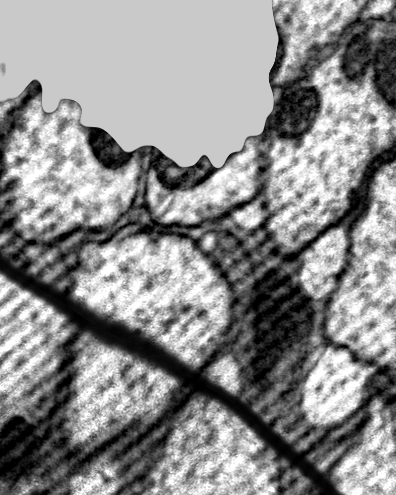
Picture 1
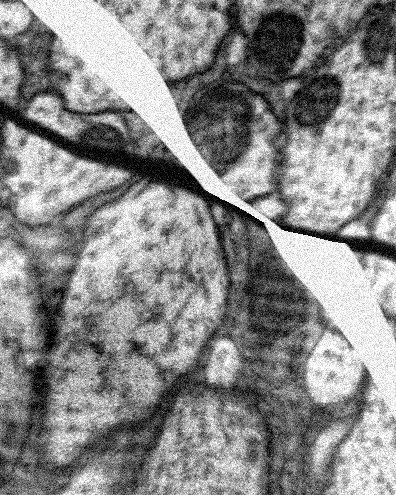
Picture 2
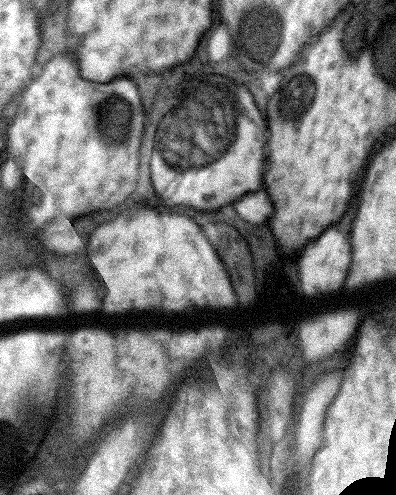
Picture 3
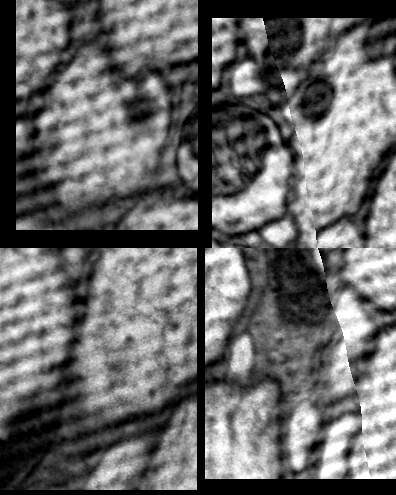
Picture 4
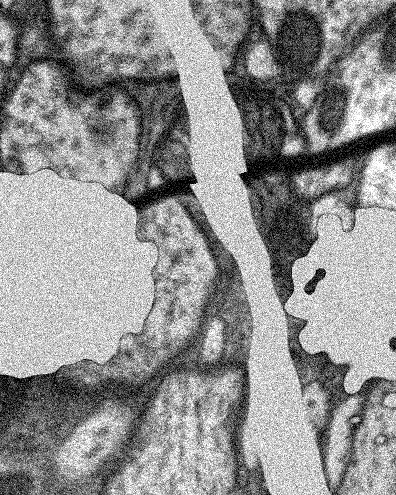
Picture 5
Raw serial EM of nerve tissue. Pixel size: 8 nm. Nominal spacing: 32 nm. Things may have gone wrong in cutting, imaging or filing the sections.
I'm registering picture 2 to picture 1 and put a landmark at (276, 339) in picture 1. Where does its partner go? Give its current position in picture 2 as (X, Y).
(271, 330)

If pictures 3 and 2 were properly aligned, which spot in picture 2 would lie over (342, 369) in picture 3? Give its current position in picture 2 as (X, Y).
(350, 414)

